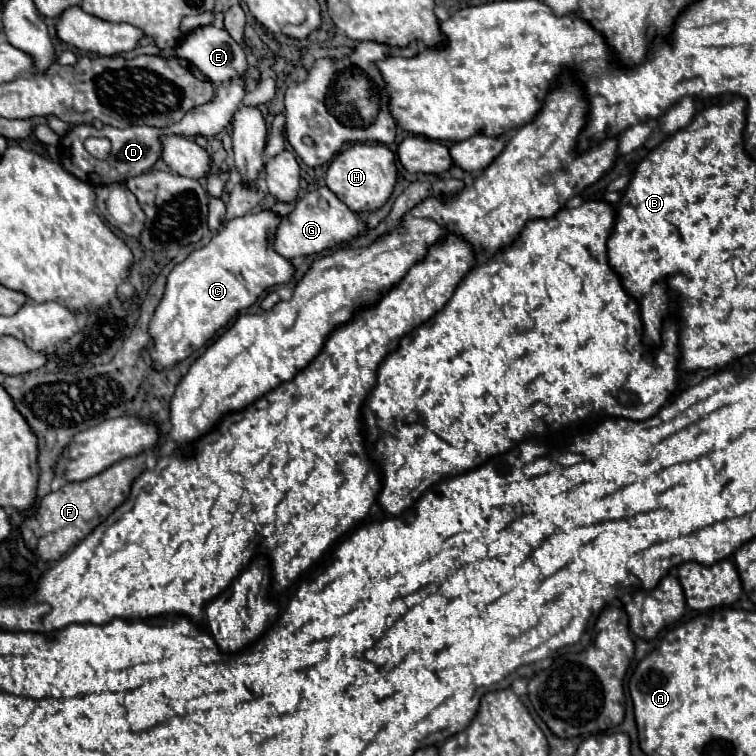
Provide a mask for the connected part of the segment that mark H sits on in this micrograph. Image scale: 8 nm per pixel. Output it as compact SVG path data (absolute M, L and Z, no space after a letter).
M354 144L340 152L326 172L326 186L356 214L378 210L396 184L396 158L384 144Z

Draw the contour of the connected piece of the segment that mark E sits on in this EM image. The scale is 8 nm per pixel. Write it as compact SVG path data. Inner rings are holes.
M202 26L192 30L176 48L176 56L194 64L212 84L222 84L230 80L238 80L246 76L248 62L244 50L230 38L226 30L218 30L214 26Z

